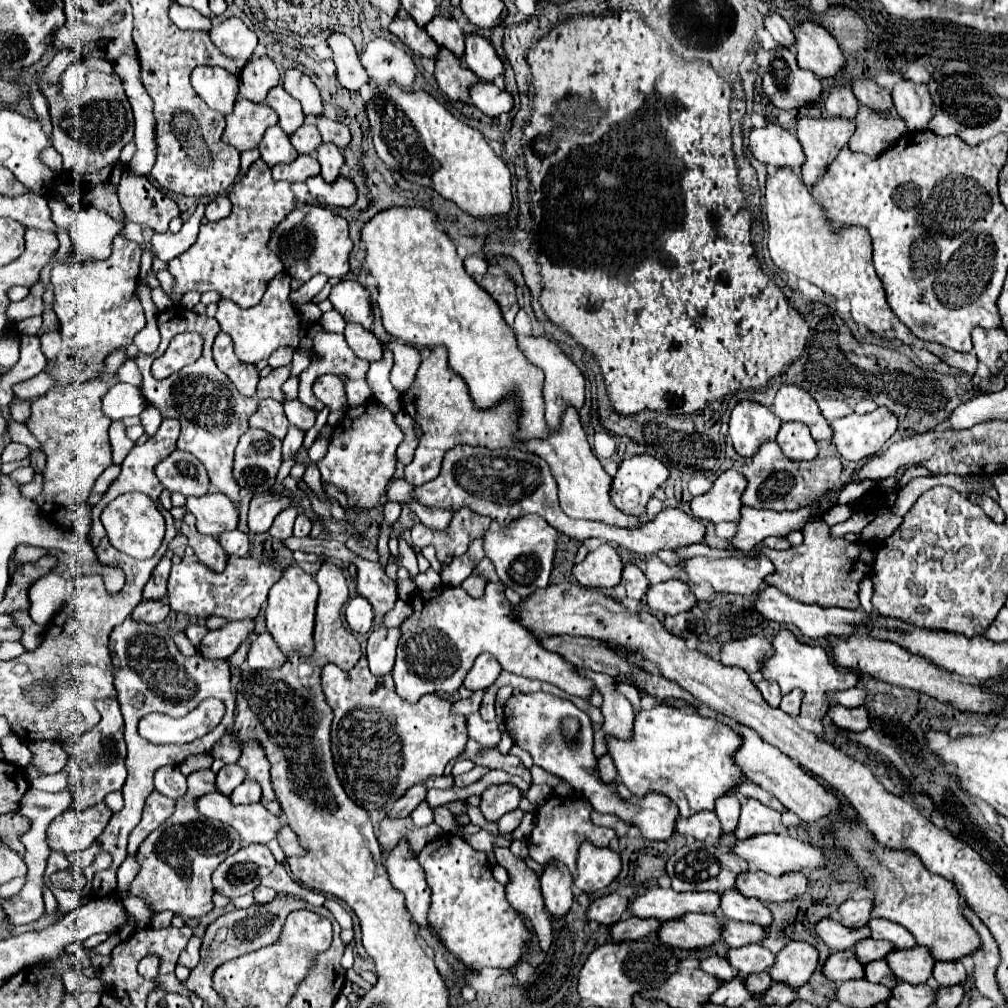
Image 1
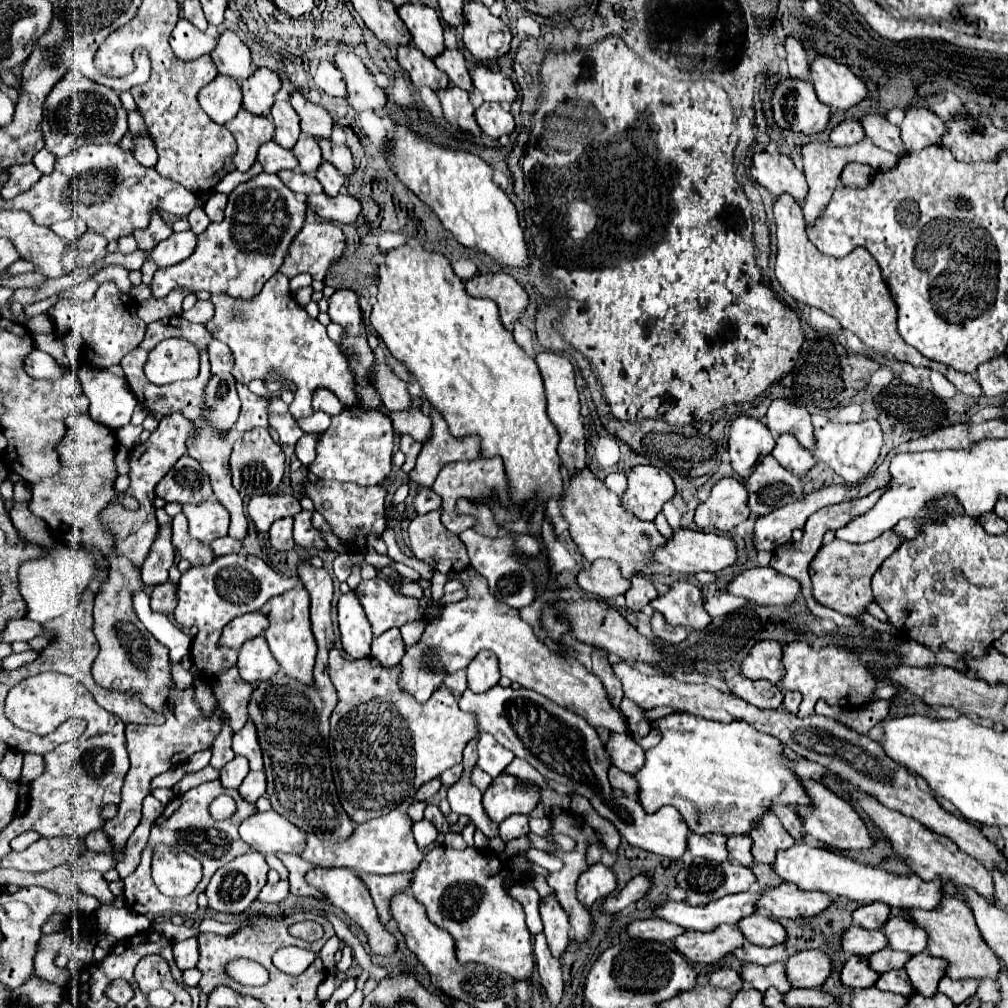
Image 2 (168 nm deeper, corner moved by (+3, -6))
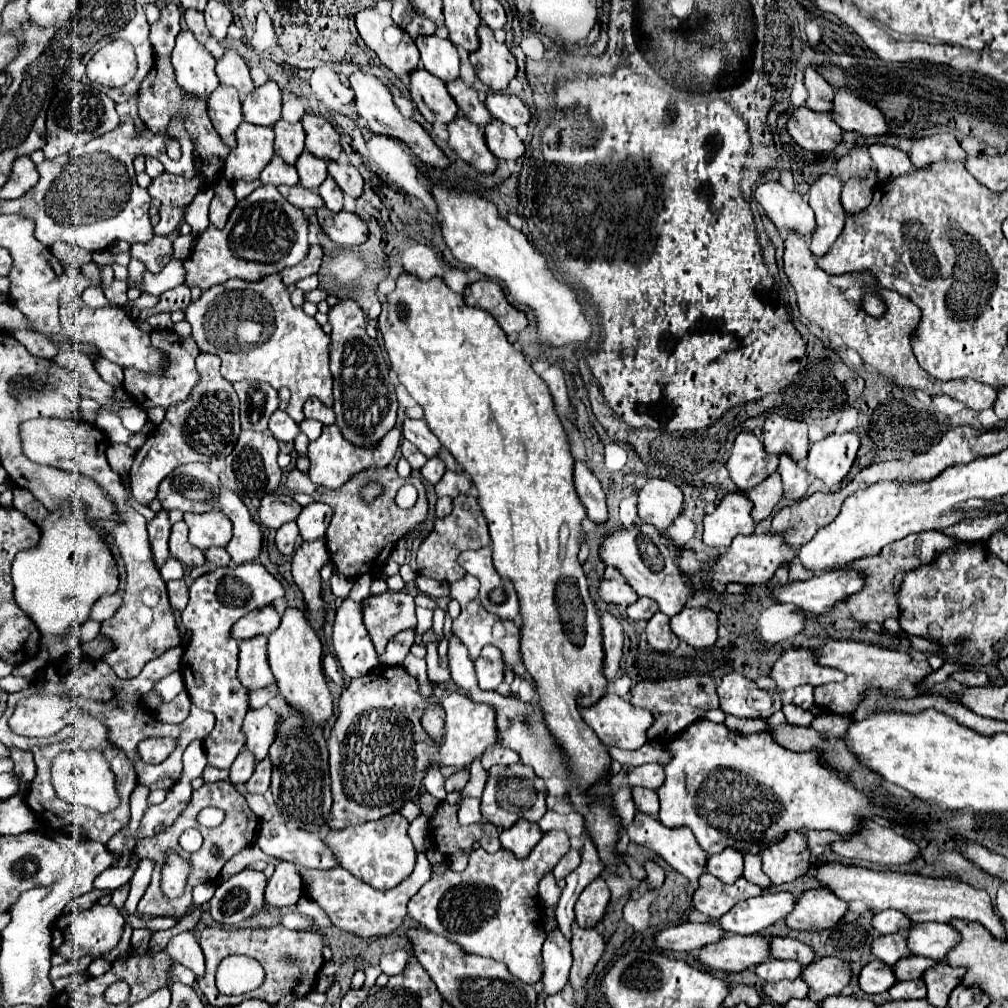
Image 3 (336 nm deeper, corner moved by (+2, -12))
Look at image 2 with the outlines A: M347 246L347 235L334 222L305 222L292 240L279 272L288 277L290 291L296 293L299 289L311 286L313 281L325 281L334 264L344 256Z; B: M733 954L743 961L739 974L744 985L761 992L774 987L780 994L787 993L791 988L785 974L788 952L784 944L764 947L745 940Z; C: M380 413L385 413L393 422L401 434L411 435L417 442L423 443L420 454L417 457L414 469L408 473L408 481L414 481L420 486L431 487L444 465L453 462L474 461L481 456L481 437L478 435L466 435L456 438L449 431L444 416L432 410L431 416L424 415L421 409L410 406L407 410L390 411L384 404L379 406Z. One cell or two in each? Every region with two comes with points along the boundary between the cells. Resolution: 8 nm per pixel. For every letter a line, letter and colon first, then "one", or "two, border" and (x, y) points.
A: two, border (289, 280), (300, 272), (306, 272), (313, 280)
B: two, border (743, 963), (749, 961), (760, 965), (767, 965), (771, 962), (780, 961), (784, 964)
C: two, border (431, 416), (430, 434), (422, 442)

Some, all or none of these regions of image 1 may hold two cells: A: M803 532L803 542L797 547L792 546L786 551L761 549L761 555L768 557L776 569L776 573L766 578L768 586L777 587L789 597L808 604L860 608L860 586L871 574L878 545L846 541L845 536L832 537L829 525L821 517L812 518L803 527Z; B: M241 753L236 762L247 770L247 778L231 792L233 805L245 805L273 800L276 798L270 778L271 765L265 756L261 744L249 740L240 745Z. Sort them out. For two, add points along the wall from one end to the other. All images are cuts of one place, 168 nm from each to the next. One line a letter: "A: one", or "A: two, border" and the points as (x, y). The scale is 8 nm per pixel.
A: one
B: two, border (248, 778), (251, 778), (261, 788), (262, 799)

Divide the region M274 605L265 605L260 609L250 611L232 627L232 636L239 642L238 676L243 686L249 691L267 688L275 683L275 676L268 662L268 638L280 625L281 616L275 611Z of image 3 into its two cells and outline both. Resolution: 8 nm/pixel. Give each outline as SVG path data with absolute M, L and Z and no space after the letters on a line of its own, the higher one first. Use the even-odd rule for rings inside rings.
M265 605L260 609L250 611L232 627L232 636L238 642L256 637L256 635L269 635L280 625L281 616L275 611L274 605Z
M264 635L239 642L238 676L249 691L267 688L275 683L268 662L268 638Z

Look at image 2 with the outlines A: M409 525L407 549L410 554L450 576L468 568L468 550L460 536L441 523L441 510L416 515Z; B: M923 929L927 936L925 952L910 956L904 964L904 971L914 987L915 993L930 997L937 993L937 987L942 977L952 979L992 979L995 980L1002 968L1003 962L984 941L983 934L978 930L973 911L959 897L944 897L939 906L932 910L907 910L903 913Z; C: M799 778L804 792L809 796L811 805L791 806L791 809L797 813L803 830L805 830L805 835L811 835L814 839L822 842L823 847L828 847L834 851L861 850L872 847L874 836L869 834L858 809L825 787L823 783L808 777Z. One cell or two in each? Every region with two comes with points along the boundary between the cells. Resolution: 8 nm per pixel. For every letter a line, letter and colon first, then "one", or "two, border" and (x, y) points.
A: one
B: two, border (925, 952), (934, 956), (940, 956), (946, 962), (945, 975)
C: one

